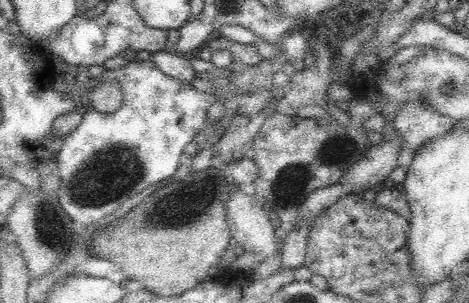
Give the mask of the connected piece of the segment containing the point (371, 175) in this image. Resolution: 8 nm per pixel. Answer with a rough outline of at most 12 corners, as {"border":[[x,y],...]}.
{"border":[[398,137],[370,145],[340,185],[363,194],[398,167]]}

